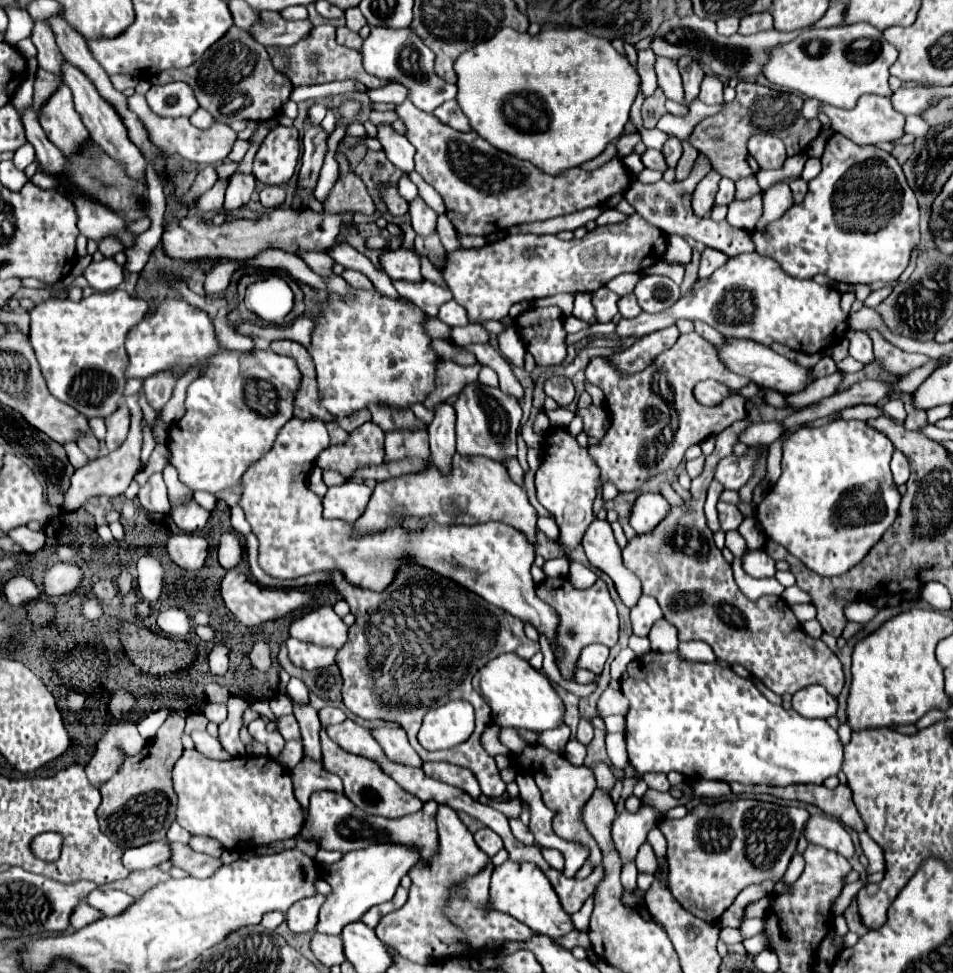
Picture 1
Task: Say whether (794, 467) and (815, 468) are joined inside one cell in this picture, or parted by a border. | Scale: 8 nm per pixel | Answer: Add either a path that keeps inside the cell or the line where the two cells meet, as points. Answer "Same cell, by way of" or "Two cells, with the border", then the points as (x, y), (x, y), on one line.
Same cell, by way of (804, 463)

